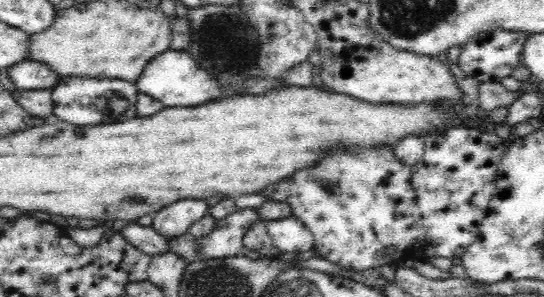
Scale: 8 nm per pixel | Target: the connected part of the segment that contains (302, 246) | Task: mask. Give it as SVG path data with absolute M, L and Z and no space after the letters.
M292 216L280 220L269 220L266 223L268 234L280 253L293 252L297 254L314 250L312 233L298 218Z

